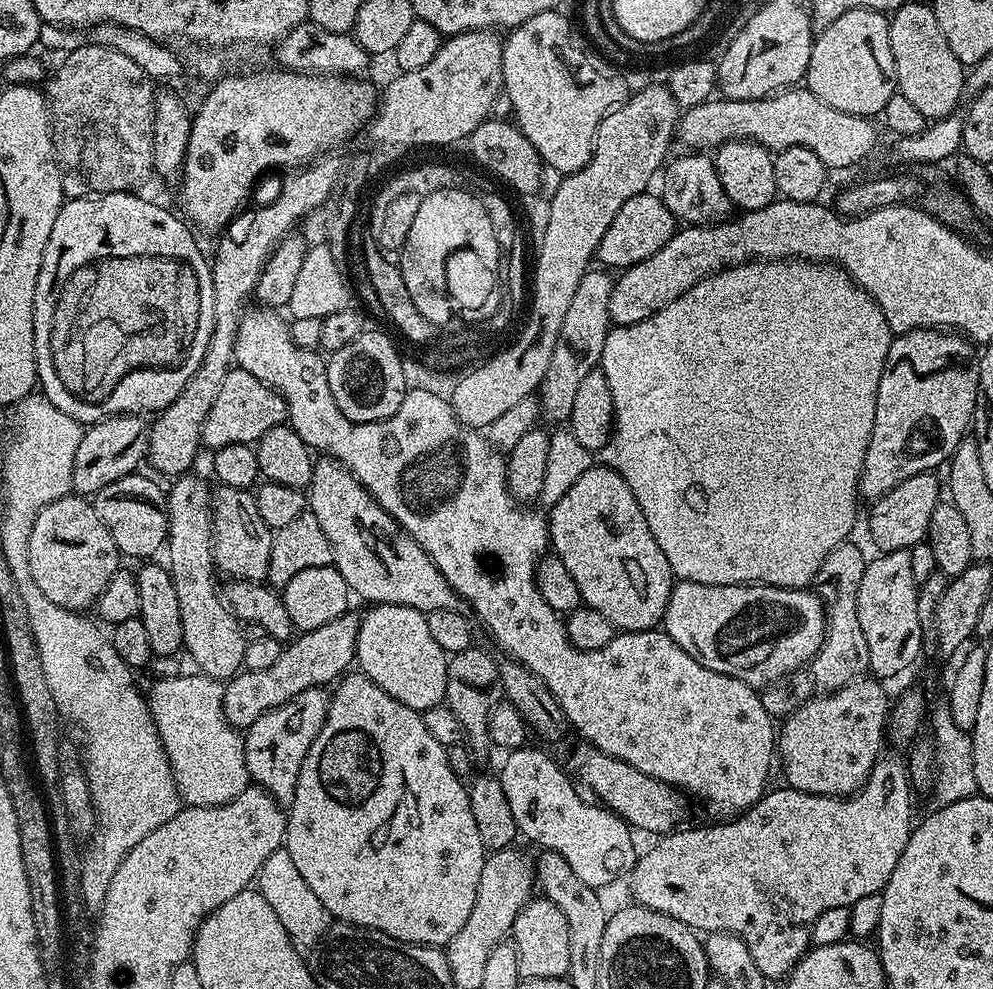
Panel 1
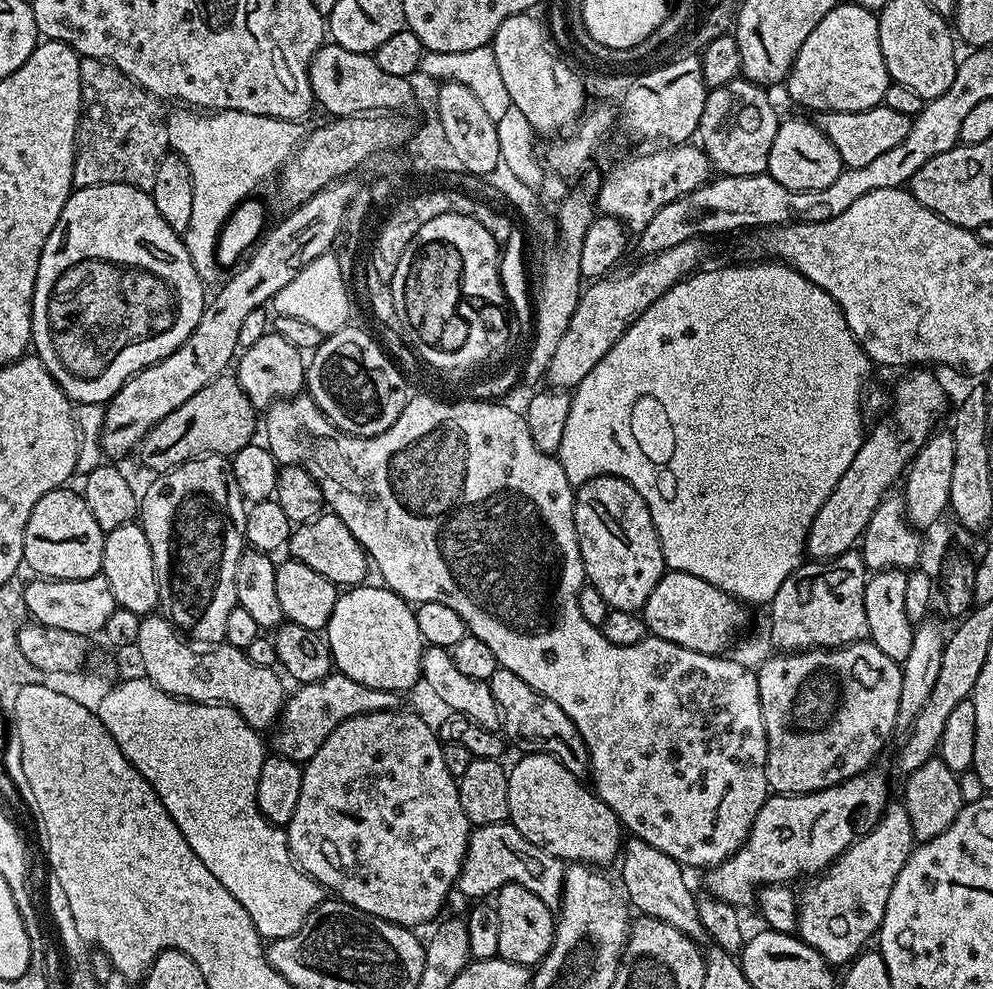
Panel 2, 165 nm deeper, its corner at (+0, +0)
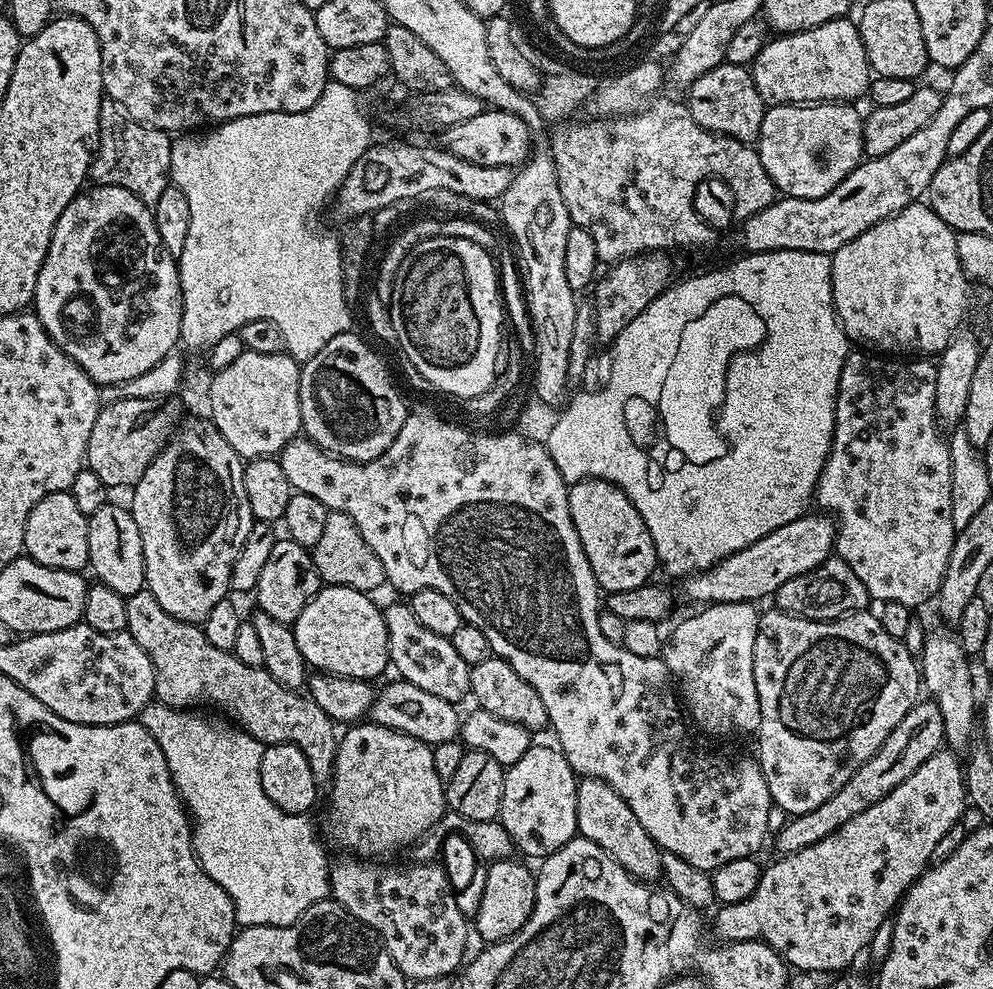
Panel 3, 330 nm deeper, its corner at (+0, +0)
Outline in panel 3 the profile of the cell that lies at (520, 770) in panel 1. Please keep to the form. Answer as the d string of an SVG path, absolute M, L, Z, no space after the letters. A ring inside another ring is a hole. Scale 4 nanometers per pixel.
M531 746L516 762L506 768L504 774L504 793L498 821L512 839L513 845L528 856L543 858L554 854L566 842L577 835L576 830L576 785L578 777L568 764L563 752L552 748Z

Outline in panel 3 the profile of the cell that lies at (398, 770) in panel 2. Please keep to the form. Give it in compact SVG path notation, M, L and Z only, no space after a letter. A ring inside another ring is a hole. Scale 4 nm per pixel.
M360 722L355 726L349 727L348 732L339 737L340 745L336 751L336 761L334 762L334 770L332 771L332 783L330 791L332 791L332 801L328 804L328 828L332 831L332 836L340 844L345 844L345 849L351 850L353 853L359 854L364 858L388 858L391 852L396 852L400 848L400 844L412 846L428 832L432 826L443 818L446 811L446 784L445 781L438 778L438 773L434 771L434 754L431 747L422 742L418 742L418 738L410 738L410 734L402 734L398 730L390 730L381 724L373 724L371 722Z

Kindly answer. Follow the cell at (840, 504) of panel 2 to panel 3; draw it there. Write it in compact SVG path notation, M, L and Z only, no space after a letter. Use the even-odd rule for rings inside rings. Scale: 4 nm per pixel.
M805 514L786 526L778 526L766 538L758 538L750 546L738 550L719 560L711 568L702 572L693 572L683 581L684 592L696 603L696 606L709 604L729 604L730 602L761 602L775 597L778 586L782 582L790 582L790 578L798 578L798 574L806 574L833 555L836 546L836 521L831 515L812 516Z

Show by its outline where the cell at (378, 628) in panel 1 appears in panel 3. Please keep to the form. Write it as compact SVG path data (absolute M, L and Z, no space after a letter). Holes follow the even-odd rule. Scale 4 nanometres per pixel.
M324 586L316 593L316 596L308 603L302 610L302 614L298 614L294 625L296 634L296 641L298 642L298 650L302 650L302 658L307 662L309 669L315 670L320 674L327 674L330 676L345 676L346 678L354 678L355 680L367 680L369 682L375 681L375 676L380 676L384 671L389 671L390 661L388 659L388 631L386 630L386 622L384 621L384 614L381 605L376 605L371 595L367 592L359 592L353 588L346 586Z

